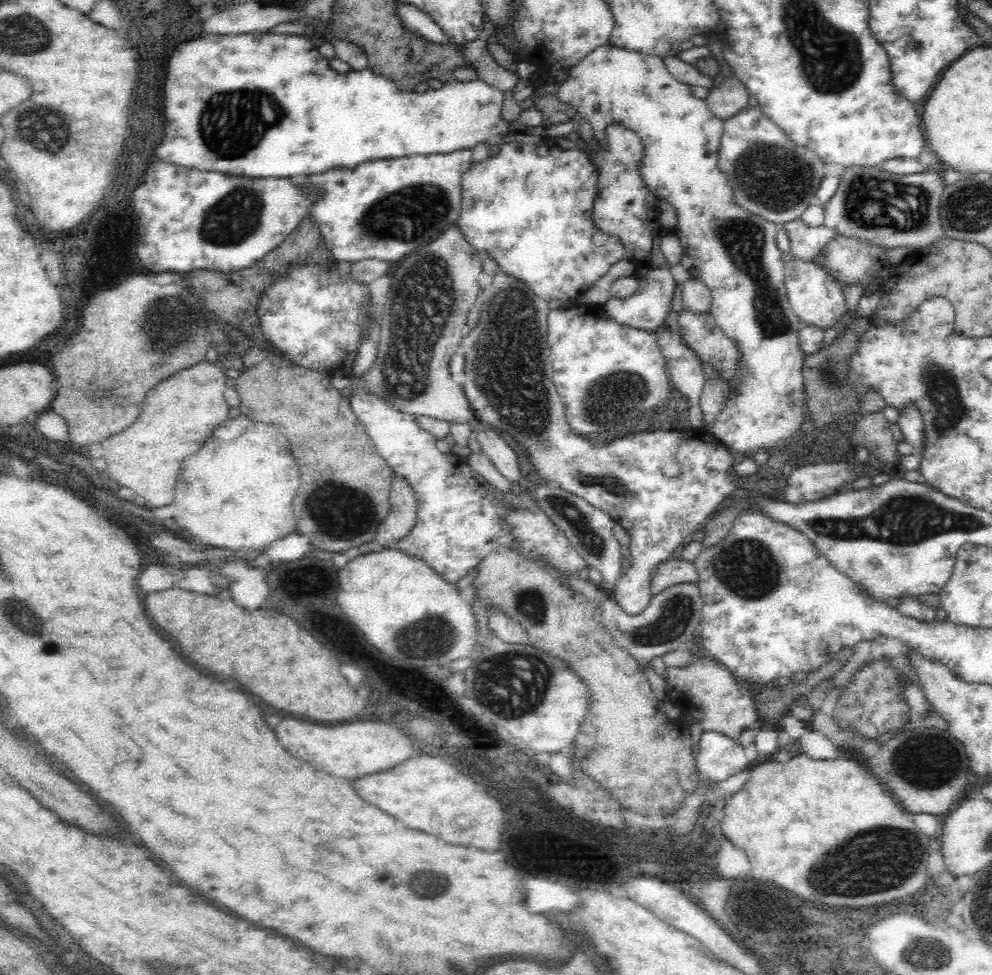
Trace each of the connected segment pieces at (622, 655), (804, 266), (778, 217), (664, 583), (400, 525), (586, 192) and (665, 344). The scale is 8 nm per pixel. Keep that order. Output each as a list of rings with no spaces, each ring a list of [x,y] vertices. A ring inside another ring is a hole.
[[[508,548],[490,552],[490,556],[478,564],[478,578],[472,582],[472,586],[474,598],[488,606],[486,612],[500,610],[516,624],[524,626],[534,648],[562,660],[568,668],[574,670],[574,674],[580,676],[584,684],[588,684],[592,702],[580,724],[576,744],[572,746],[582,772],[600,782],[600,786],[610,792],[612,798],[624,798],[622,804],[626,804],[626,808],[634,808],[634,812],[658,812],[658,816],[674,814],[682,804],[682,798],[686,798],[698,784],[698,760],[694,760],[692,754],[694,740],[686,724],[672,720],[666,714],[662,702],[658,696],[654,696],[650,680],[646,678],[646,672],[642,672],[638,660],[614,644],[608,628],[602,626],[604,622],[600,604],[588,600],[570,586],[558,584],[538,562],[532,562],[530,558],[524,558]]]
[[[794,258],[792,262],[786,262],[784,276],[786,276],[784,284],[786,284],[786,290],[788,290],[788,300],[790,300],[796,316],[802,320],[802,324],[828,330],[846,312],[846,308],[844,308],[846,302],[844,302],[844,294],[842,294],[844,288],[818,264],[802,262],[802,260]]]
[[[758,106],[724,118],[718,170],[726,176],[736,206],[778,226],[800,220],[826,176],[826,164],[808,148],[796,146]]]
[[[666,560],[662,564],[658,564],[658,568],[654,570],[654,578],[652,578],[652,596],[668,590],[670,586],[676,584],[696,584],[698,582],[698,570],[696,564],[690,560]]]
[[[394,474],[392,488],[390,488],[390,514],[382,520],[382,526],[378,528],[376,538],[370,544],[362,544],[356,550],[370,550],[372,544],[378,544],[380,548],[388,548],[398,544],[400,538],[404,538],[416,524],[418,518],[418,506],[416,506],[416,494],[410,482],[404,476]]]
[[[526,142],[502,144],[496,156],[470,166],[462,176],[462,212],[458,228],[472,248],[492,256],[500,270],[522,280],[532,292],[550,302],[564,304],[586,294],[596,280],[608,274],[610,266],[626,260],[628,250],[616,236],[598,234],[592,204],[596,196],[596,168],[586,152],[532,146]]]
[[[660,326],[652,332],[656,336],[656,344],[666,358],[666,372],[670,374],[670,382],[678,392],[682,392],[688,402],[690,402],[690,426],[692,428],[702,428],[704,426],[704,412],[700,408],[700,396],[702,396],[702,386],[706,382],[708,370],[702,366],[700,356],[686,346],[682,340],[680,328],[668,328]]]

